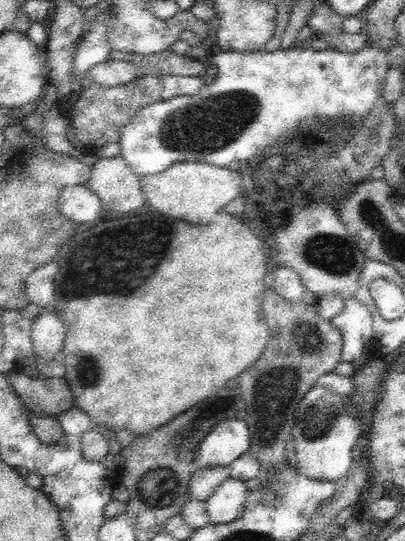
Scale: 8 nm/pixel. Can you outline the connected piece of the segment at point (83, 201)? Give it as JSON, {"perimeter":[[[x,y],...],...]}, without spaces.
{"perimeter":[[[88,184],[66,186],[59,193],[58,209],[65,218],[76,223],[94,221],[100,211],[104,211],[100,198]]]}

